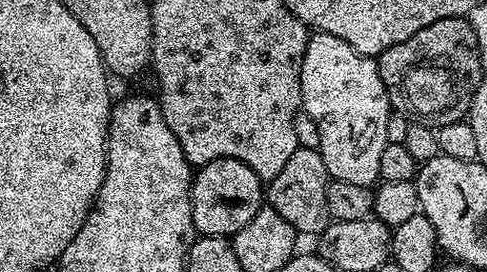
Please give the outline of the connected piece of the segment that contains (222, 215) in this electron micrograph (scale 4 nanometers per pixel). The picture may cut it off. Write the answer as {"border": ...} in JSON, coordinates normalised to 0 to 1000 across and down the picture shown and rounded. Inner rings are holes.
{"border":[[[450,581],[402,621],[396,651],[392,787],[398,842],[415,868],[474,875],[540,761],[540,669],[499,596],[483,581]]]}

